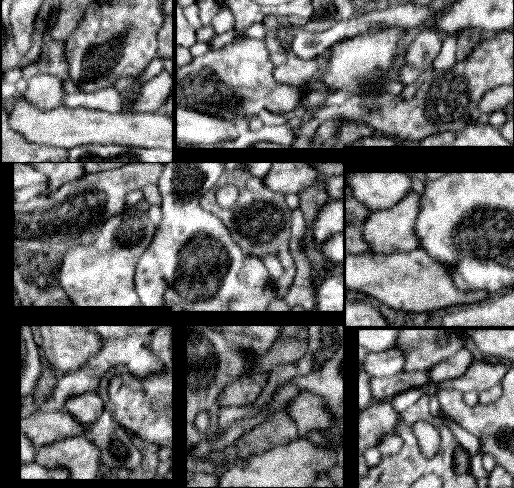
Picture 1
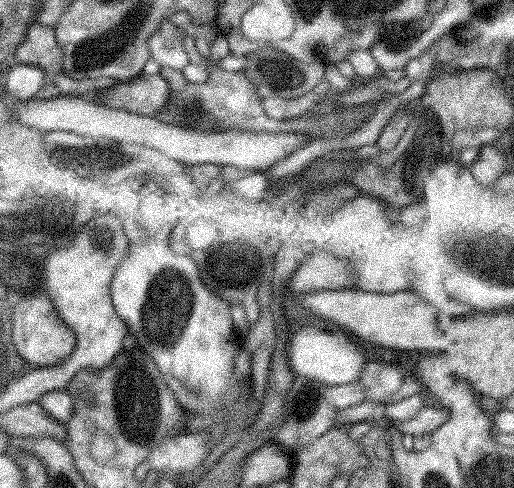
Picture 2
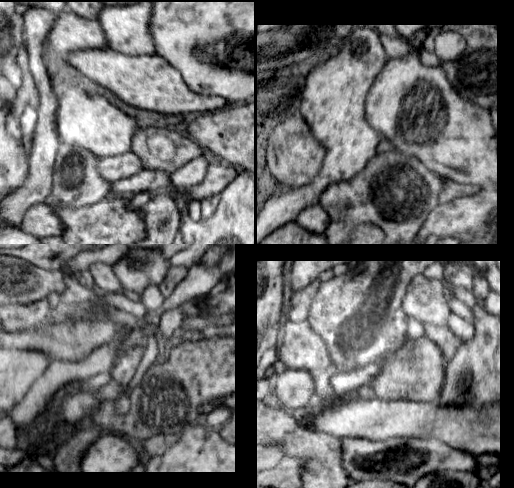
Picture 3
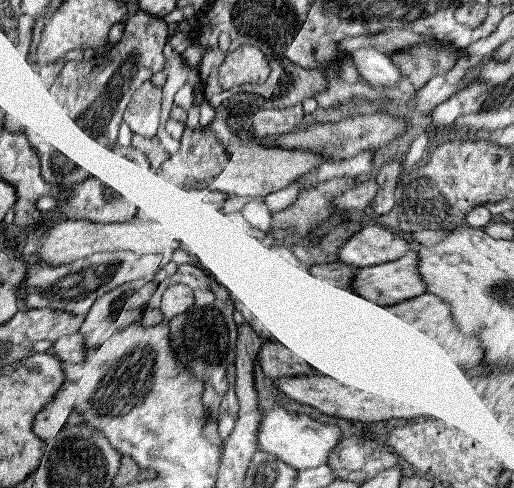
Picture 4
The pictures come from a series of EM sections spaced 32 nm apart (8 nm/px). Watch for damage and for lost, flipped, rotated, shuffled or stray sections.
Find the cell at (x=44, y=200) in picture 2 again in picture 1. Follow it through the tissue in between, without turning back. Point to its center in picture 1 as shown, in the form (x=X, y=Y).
(x=81, y=207)

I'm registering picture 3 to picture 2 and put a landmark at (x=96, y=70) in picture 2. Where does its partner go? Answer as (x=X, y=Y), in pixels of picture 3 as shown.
(x=362, y=355)

